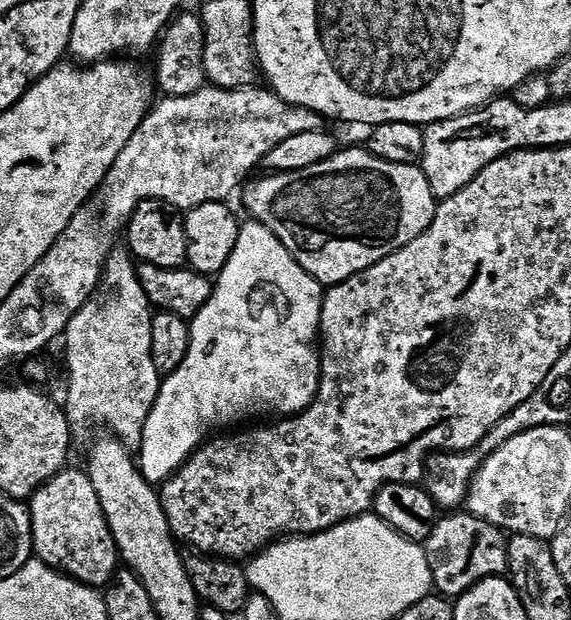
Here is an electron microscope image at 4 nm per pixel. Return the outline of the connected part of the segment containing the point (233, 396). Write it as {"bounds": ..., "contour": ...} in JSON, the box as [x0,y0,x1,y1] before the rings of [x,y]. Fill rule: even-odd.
{"bounds":[139,219,323,487],"contour":[[[252,219],[246,220],[246,222],[241,225],[239,239],[235,243],[235,251],[231,251],[231,259],[227,259],[223,271],[216,274],[213,293],[210,295],[209,301],[191,321],[189,326],[189,330],[191,331],[191,343],[187,351],[187,359],[183,359],[183,363],[179,368],[174,373],[168,374],[168,376],[162,380],[161,390],[155,399],[155,407],[151,411],[149,418],[145,421],[145,430],[143,431],[143,439],[141,440],[141,448],[139,450],[139,468],[146,481],[154,487],[160,486],[162,483],[168,481],[169,478],[184,465],[186,459],[191,457],[196,449],[201,448],[203,442],[210,436],[209,429],[221,431],[224,430],[221,429],[224,425],[233,425],[229,427],[237,427],[242,423],[248,422],[245,421],[248,417],[257,417],[260,413],[277,413],[273,415],[281,419],[294,416],[306,409],[308,405],[317,398],[317,392],[321,389],[319,334],[321,331],[323,286],[321,282],[315,280],[315,278],[293,258],[291,251],[287,251],[287,247],[283,247],[281,240],[279,240],[266,225],[260,225],[258,221]]]}

